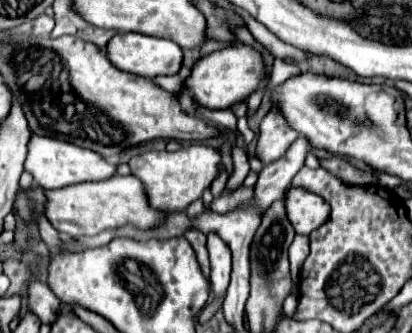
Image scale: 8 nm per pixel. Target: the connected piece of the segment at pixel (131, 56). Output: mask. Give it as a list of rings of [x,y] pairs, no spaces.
[[[128,32],[128,34],[116,34],[108,44],[106,44],[106,56],[108,60],[130,74],[154,78],[154,76],[168,76],[176,74],[182,66],[182,48],[174,44],[172,40],[160,40],[154,36],[144,36],[138,32]]]

